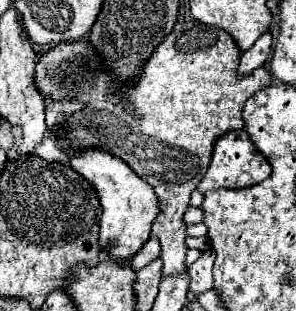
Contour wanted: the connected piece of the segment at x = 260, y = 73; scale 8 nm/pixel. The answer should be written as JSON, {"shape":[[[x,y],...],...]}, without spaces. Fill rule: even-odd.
{"shape":[[[197,20],[177,22],[143,62],[139,74],[125,86],[117,86],[117,78],[107,70],[87,38],[55,44],[37,56],[37,92],[45,100],[75,100],[85,106],[61,118],[63,122],[55,132],[61,152],[71,156],[87,148],[105,150],[133,168],[159,196],[161,214],[153,220],[153,236],[161,242],[161,280],[187,270],[183,214],[189,206],[191,192],[207,172],[213,142],[229,130],[241,130],[245,100],[271,84],[265,68],[237,78],[239,56],[241,52],[233,38],[221,32],[221,28],[205,26]],[[109,96],[115,96],[117,102],[109,102]],[[163,146],[179,150],[157,150]]]}

